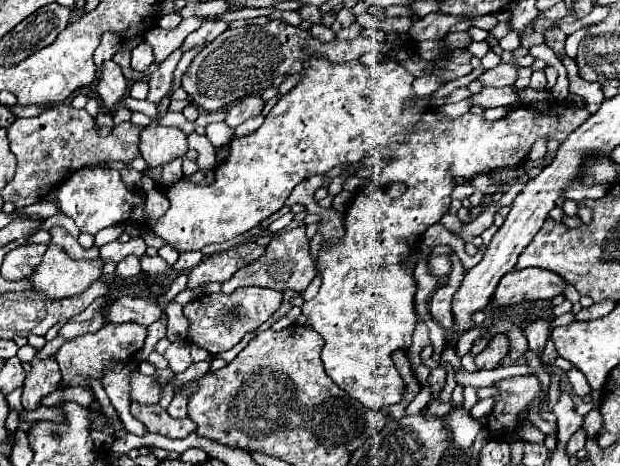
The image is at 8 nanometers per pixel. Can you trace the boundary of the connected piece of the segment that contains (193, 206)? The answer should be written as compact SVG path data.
M309 58L303 68L303 80L271 108L271 112L265 116L265 122L253 134L231 140L231 156L223 166L215 170L215 182L209 186L197 186L181 180L169 186L165 190L171 202L169 212L159 220L147 222L149 228L175 250L201 250L207 244L231 240L259 226L265 218L283 208L291 190L311 174L325 174L333 166L359 162L371 148L377 150L379 156L395 158L373 178L373 186L369 186L367 190L379 190L385 188L385 184L397 180L409 186L407 192L401 198L389 198L383 192L381 198L367 196L363 192L355 195L345 214L345 236L341 244L323 248L319 252L319 268L323 276L321 290L313 300L301 306L301 312L307 316L307 326L311 326L325 338L325 346L321 352L325 372L339 388L349 392L349 396L361 400L361 404L365 404L367 408L391 406L401 400L401 394L405 390L405 384L391 356L395 350L407 350L411 346L411 334L417 320L413 308L417 284L413 280L413 272L405 270L401 262L415 248L419 236L431 224L439 222L439 218L449 210L451 190L457 178L471 180L473 176L489 174L495 168L517 166L527 160L527 152L539 136L557 138L559 142L563 142L589 116L585 108L565 108L559 120L557 116L553 116L553 112L539 114L521 106L495 122L487 122L483 116L475 114L465 114L455 120L439 118L429 108L403 108L405 100L415 96L411 88L413 80L415 78L393 58L385 58L383 64L377 66L365 66L361 62L331 64L321 58Z

